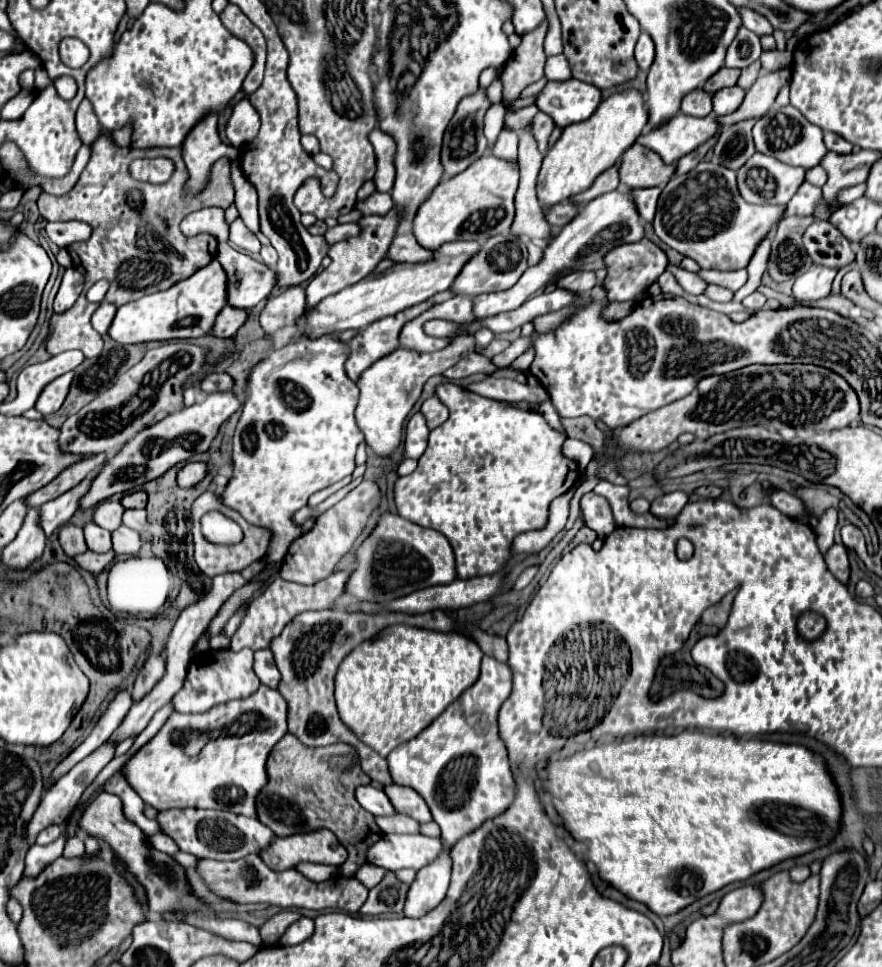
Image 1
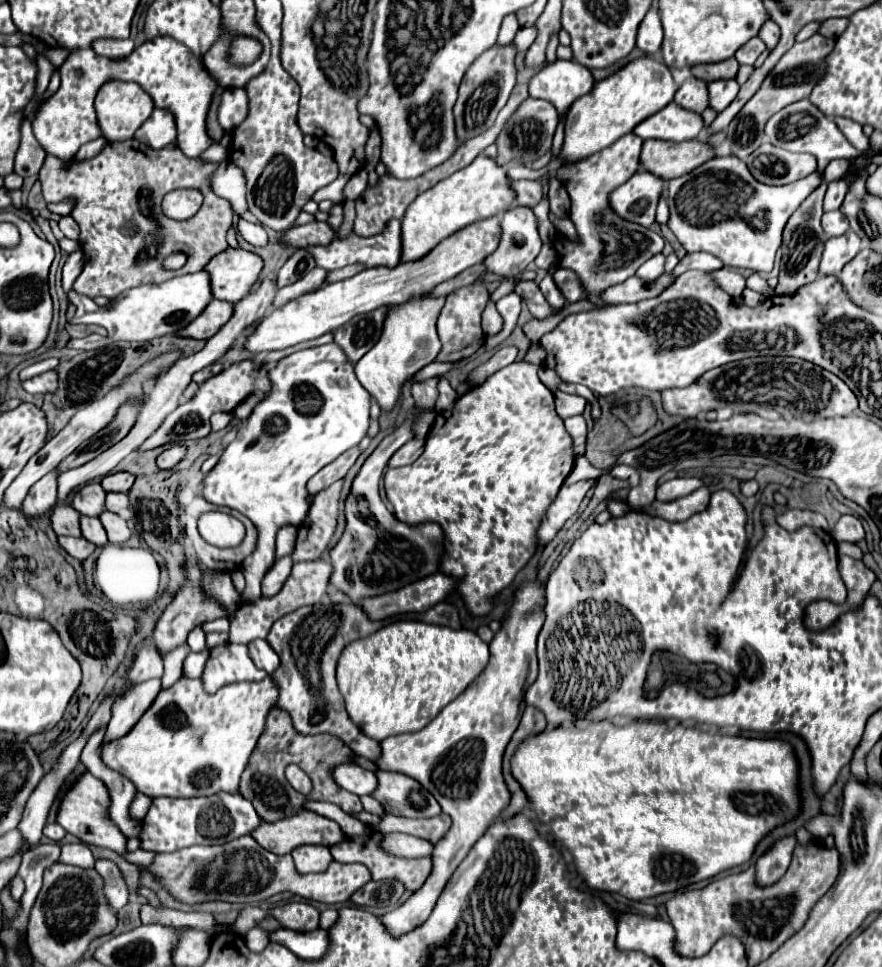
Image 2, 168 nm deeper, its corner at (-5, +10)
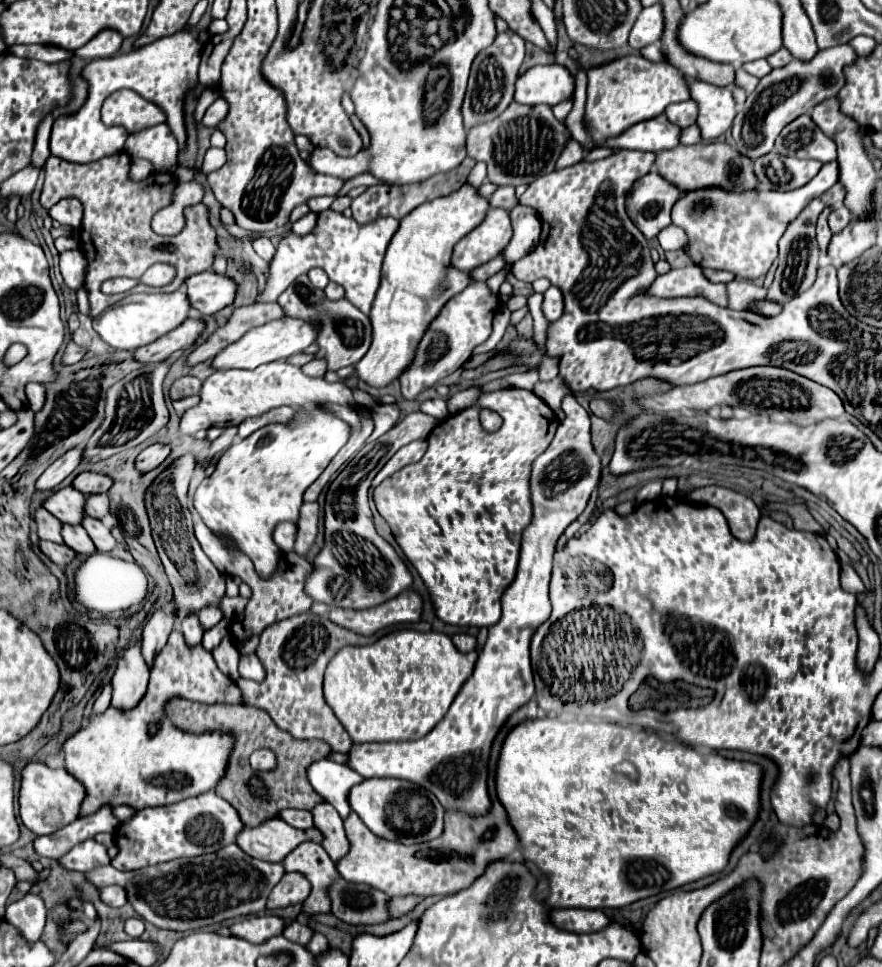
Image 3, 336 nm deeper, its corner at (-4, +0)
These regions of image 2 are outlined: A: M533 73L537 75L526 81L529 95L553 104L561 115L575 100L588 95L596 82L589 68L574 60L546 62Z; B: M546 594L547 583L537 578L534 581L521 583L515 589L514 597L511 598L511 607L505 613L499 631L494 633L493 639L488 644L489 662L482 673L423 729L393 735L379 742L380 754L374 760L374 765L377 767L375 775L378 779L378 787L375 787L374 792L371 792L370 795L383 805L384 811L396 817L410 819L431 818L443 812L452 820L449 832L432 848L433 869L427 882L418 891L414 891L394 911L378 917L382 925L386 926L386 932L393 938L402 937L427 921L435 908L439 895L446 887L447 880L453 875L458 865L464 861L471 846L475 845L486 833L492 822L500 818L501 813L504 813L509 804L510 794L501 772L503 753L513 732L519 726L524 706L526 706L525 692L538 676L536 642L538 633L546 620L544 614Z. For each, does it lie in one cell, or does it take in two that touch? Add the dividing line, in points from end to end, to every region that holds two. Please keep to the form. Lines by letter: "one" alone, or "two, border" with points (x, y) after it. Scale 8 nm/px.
A: one
B: two, border (377, 770), (398, 771), (414, 778), (436, 800), (442, 811)

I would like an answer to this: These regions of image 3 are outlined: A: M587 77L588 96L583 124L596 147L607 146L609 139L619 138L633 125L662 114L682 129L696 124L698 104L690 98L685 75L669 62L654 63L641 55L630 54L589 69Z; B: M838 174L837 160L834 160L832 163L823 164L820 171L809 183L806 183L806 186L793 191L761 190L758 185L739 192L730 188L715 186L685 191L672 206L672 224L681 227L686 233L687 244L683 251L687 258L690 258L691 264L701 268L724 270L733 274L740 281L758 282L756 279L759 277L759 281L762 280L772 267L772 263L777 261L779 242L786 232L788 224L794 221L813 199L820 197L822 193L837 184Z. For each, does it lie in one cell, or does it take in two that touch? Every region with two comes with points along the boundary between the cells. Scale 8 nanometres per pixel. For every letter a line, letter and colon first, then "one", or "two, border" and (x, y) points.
A: two, border (690, 98), (671, 103), (663, 111), (664, 113)
B: one

